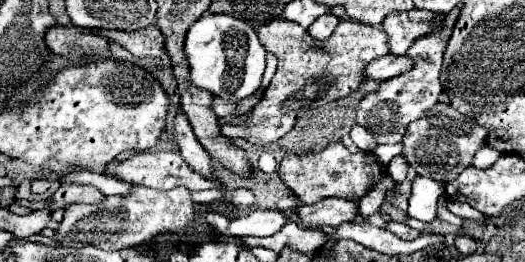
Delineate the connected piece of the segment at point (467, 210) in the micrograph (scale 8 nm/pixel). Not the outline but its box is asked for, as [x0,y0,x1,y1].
[447,199,487,223]

